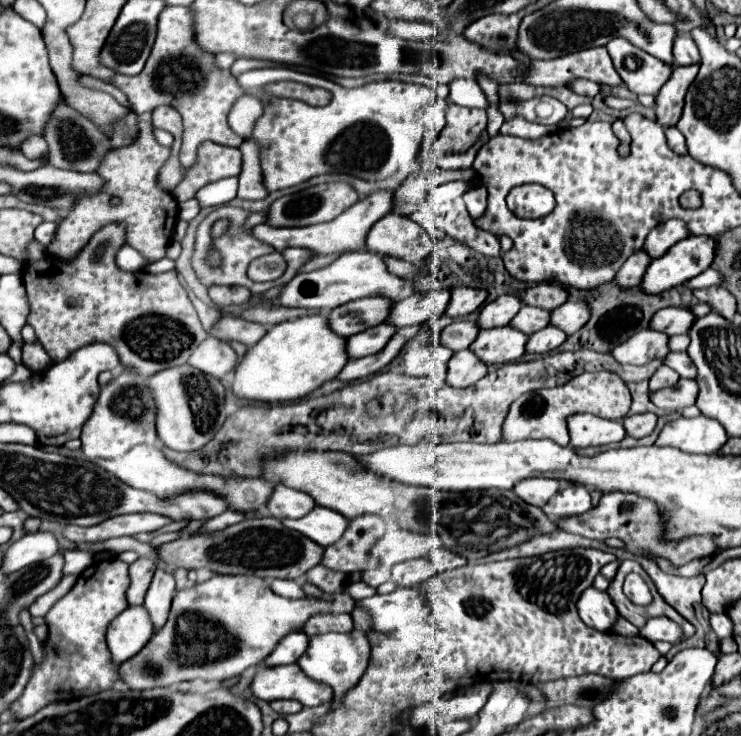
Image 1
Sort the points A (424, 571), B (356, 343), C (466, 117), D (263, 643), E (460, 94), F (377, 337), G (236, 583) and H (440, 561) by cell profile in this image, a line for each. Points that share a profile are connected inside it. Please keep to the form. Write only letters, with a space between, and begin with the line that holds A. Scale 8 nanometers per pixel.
A
B F
C
D G
E
H

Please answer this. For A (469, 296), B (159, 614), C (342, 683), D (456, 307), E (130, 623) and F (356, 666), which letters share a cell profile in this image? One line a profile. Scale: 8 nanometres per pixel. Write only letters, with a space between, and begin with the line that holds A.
A D
B
C F
E

